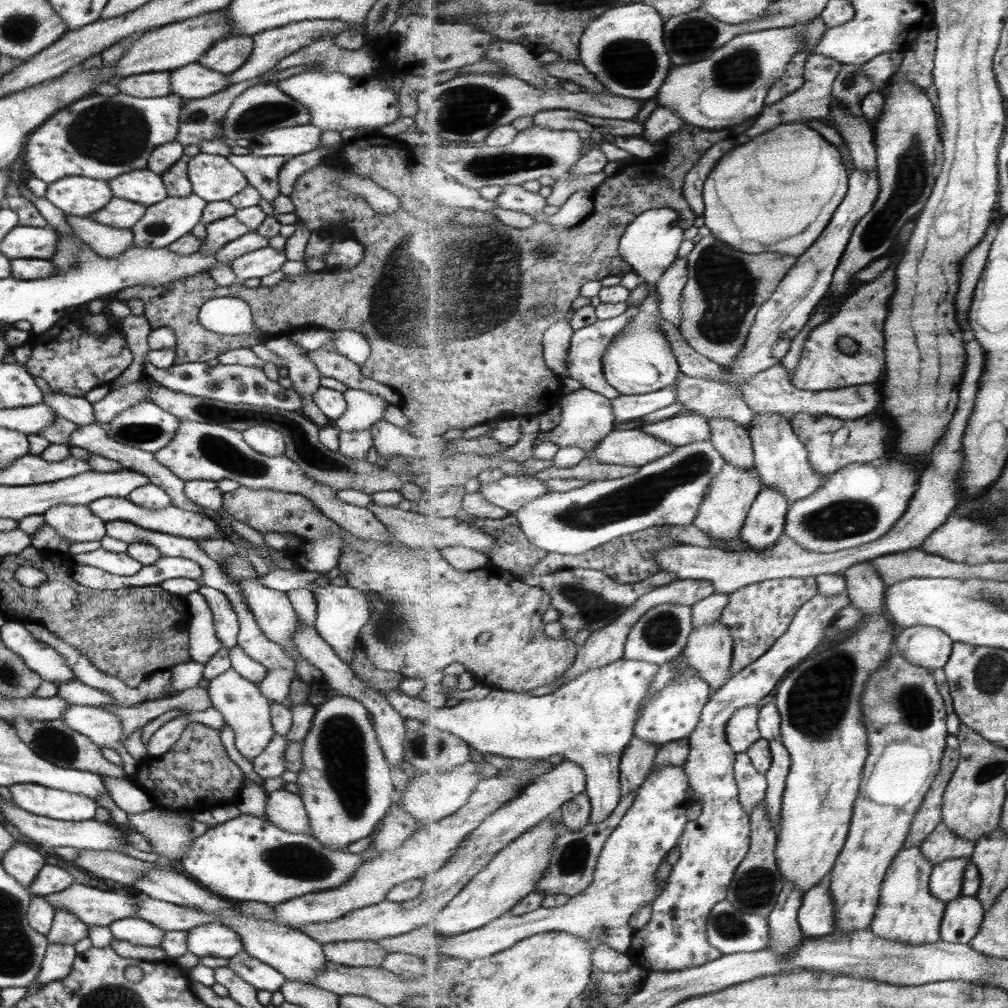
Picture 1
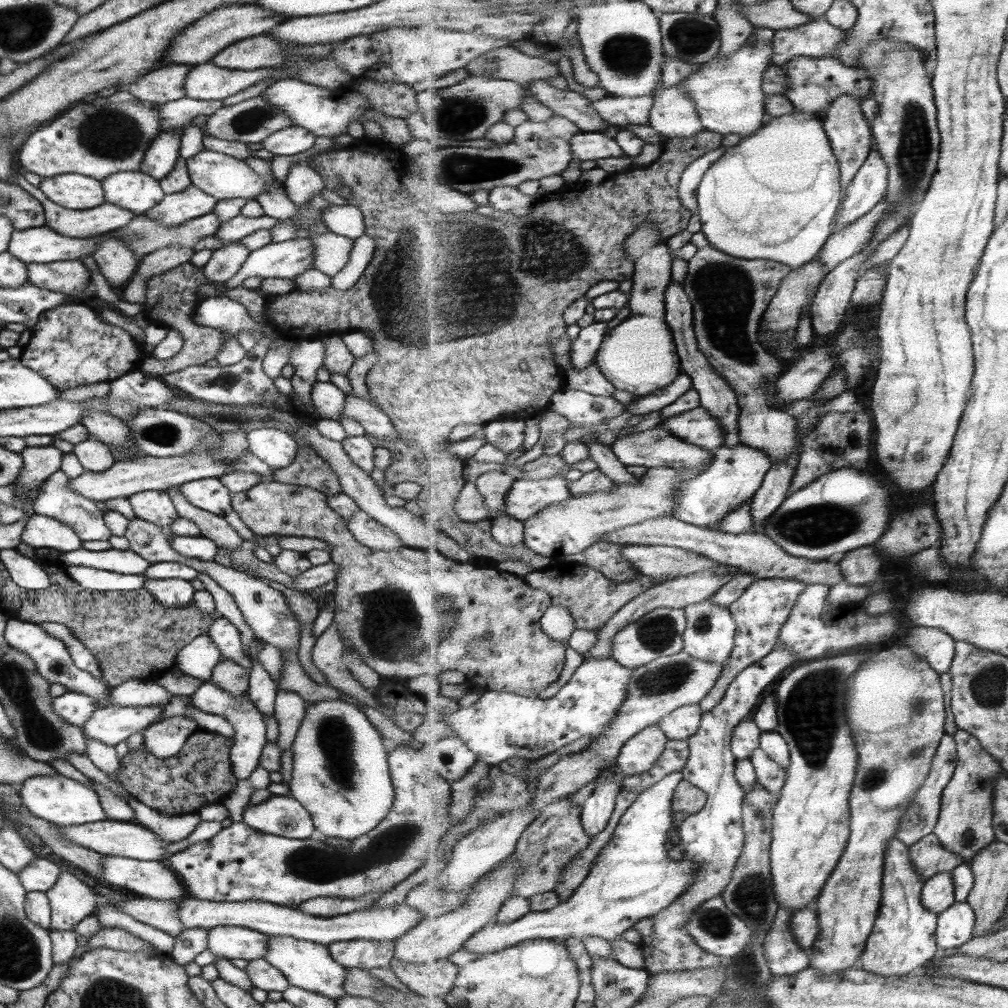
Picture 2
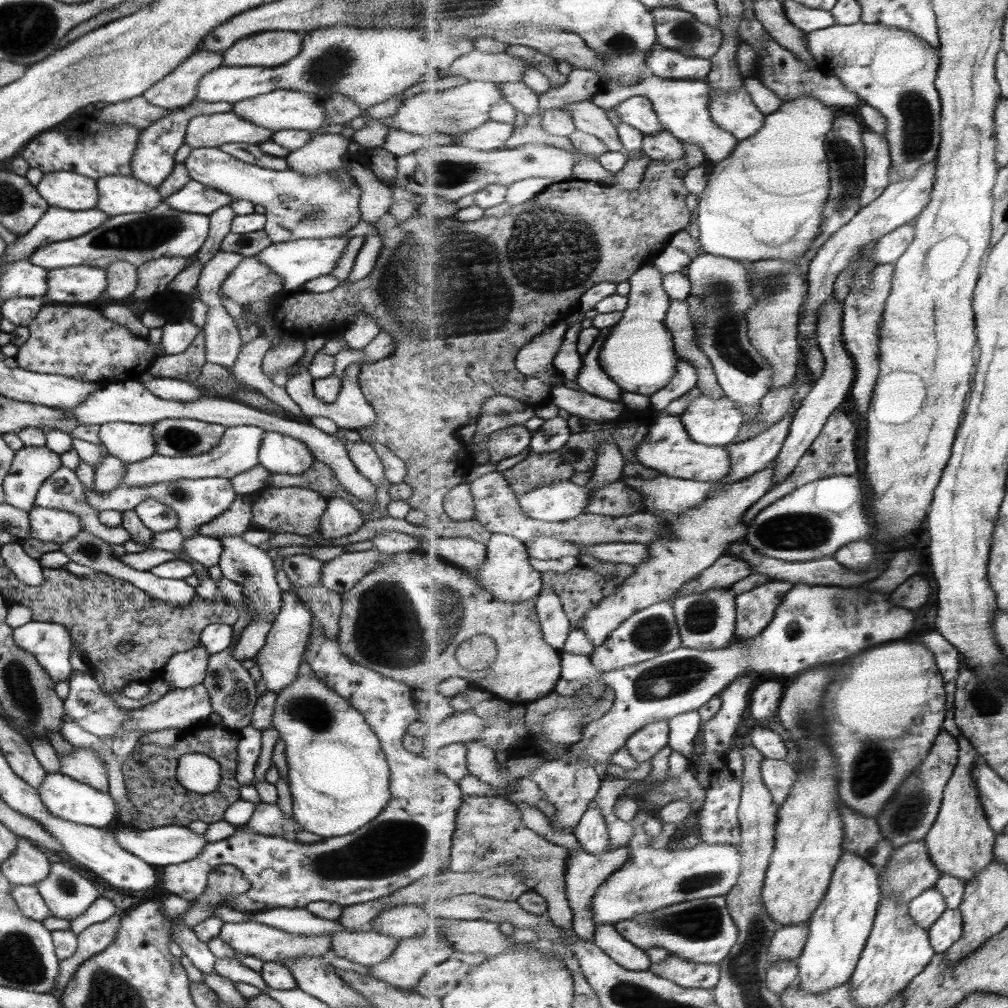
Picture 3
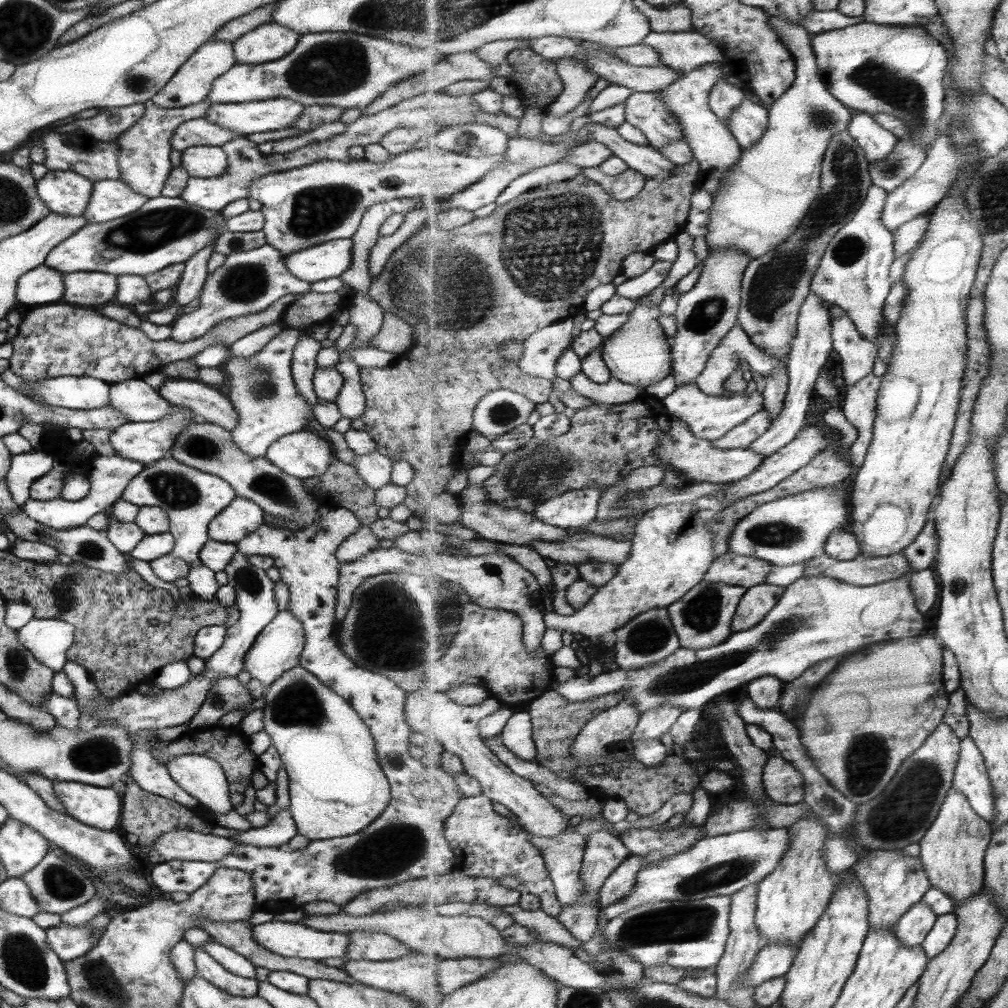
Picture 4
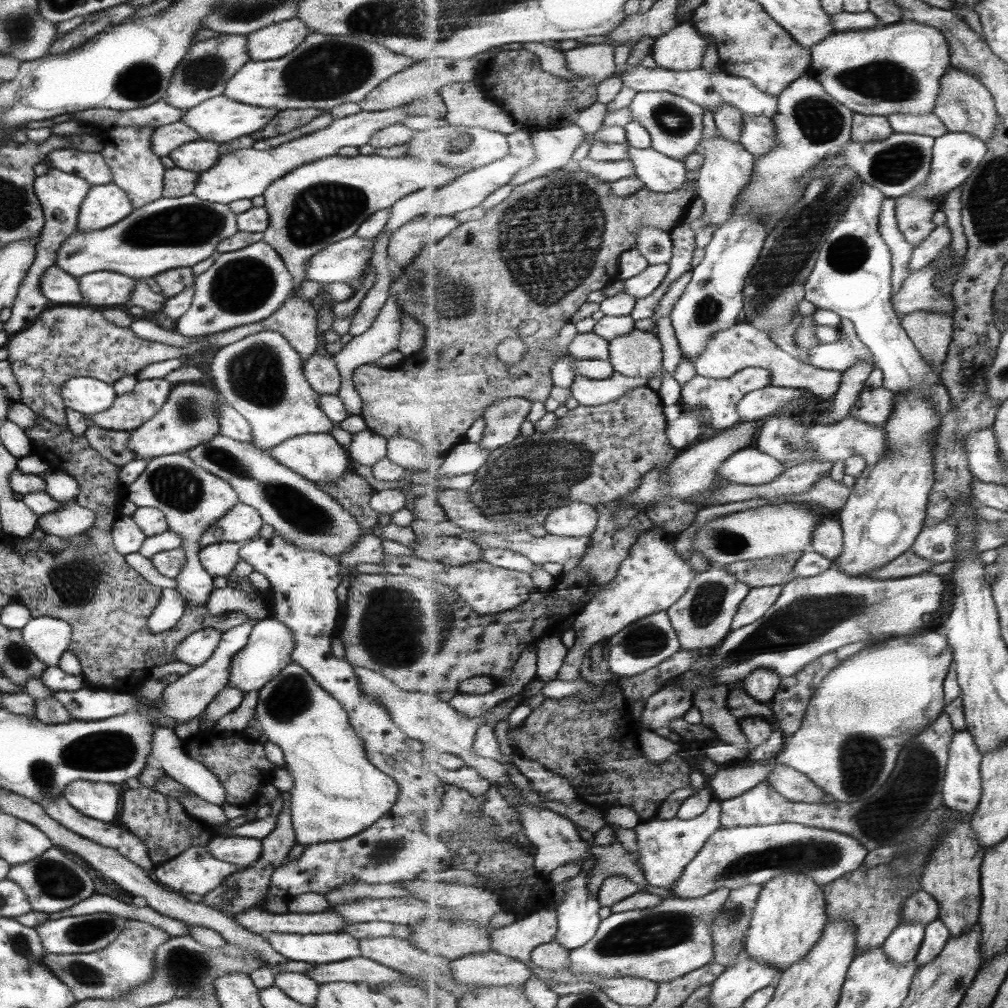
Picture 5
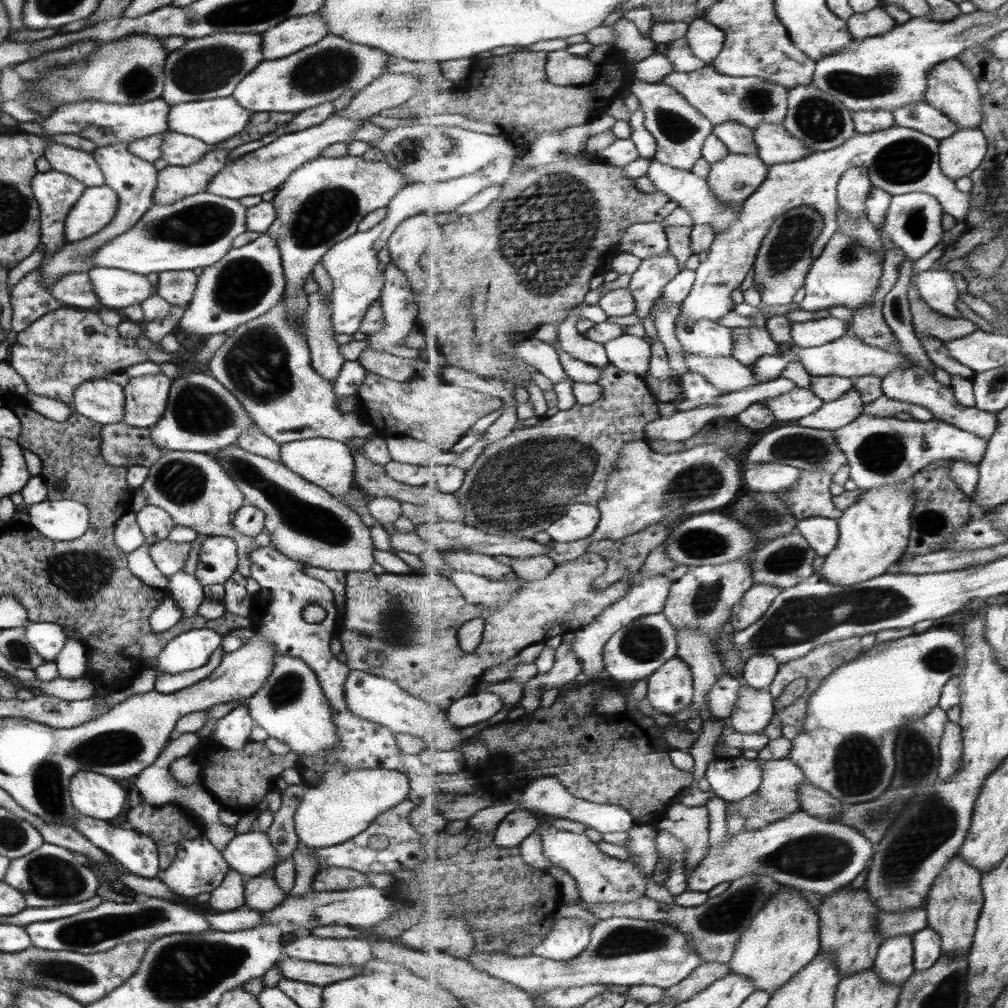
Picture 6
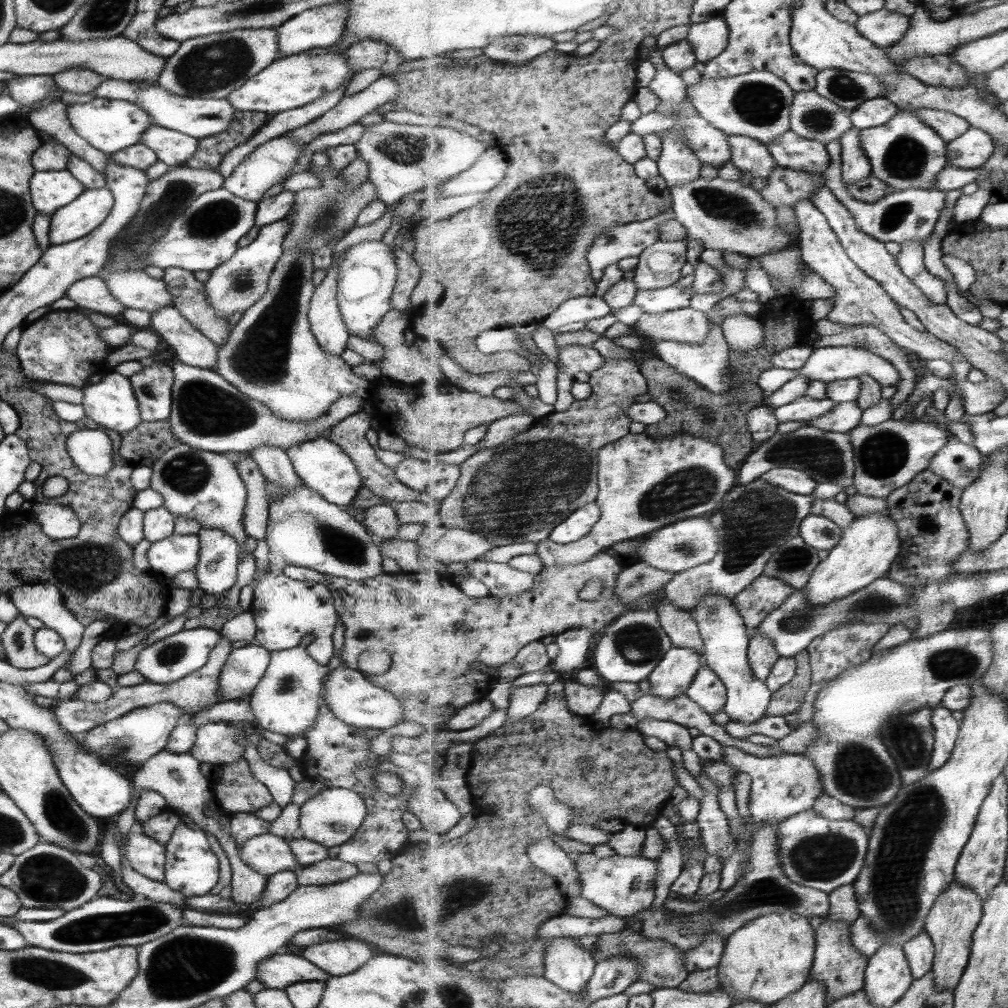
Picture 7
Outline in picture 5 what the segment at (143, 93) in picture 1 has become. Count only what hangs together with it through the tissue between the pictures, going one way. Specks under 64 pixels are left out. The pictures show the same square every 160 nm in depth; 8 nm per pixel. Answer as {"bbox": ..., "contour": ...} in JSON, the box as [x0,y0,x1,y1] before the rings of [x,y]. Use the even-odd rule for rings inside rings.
{"bbox":[163,35,249,111],"contour":[[[219,35],[191,43],[172,70],[163,100],[173,108],[186,111],[203,100],[222,95],[226,82],[249,60],[246,35]]]}

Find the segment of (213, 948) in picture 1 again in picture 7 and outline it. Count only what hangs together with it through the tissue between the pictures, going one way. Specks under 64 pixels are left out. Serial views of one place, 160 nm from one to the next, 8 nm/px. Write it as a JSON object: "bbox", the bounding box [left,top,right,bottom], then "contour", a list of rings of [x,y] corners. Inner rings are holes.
{"bbox":[302,940,373,976],"contour":[[[335,940],[307,946],[302,949],[303,958],[313,966],[321,968],[329,976],[343,976],[355,972],[363,966],[373,954],[367,944],[355,940]]]}

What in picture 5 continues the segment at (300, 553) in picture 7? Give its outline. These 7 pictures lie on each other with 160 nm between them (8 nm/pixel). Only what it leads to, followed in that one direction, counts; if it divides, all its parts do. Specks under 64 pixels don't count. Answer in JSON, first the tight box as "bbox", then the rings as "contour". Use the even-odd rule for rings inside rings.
{"bbox":[185,434,362,561],"contour":[[[217,434],[185,453],[198,467],[229,484],[236,492],[238,502],[256,510],[262,523],[273,528],[273,534],[292,542],[297,548],[314,550],[338,561],[340,554],[349,552],[362,535],[354,516],[351,516],[334,498],[325,494],[316,483],[305,480],[296,472],[271,458],[267,451],[261,450],[251,443],[231,440],[229,437]]]}

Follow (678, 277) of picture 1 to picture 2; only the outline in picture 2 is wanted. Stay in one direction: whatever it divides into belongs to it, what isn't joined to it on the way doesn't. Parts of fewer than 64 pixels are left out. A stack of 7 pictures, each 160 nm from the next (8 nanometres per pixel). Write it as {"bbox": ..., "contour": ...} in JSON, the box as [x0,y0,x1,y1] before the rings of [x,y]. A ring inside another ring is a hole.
{"bbox":[665,283,743,448],"contour":[[[672,283],[665,294],[665,299],[666,320],[674,334],[682,370],[692,377],[693,389],[700,394],[701,407],[706,408],[714,417],[717,417],[717,420],[720,420],[721,426],[725,430],[725,446],[735,448],[743,445],[743,440],[741,440],[740,400],[737,398],[736,391],[712,367],[712,364],[708,361],[708,356],[701,352],[696,337],[696,328],[694,327],[694,304],[687,295],[685,286],[681,283]]]}

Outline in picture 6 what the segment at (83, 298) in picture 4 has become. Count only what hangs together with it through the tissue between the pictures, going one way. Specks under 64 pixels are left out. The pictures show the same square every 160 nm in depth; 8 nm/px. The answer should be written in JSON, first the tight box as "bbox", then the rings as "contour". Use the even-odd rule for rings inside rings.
{"bbox":[87,267,155,309],"contour":[[[93,267],[87,271],[87,278],[105,309],[139,305],[155,293],[145,276],[118,268]]]}

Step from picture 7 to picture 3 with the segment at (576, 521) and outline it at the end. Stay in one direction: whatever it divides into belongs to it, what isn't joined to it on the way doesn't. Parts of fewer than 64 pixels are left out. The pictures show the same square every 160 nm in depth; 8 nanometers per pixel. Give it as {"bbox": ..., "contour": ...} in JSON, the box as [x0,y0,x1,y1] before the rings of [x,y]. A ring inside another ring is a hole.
{"bbox":[518,442,625,522],"contour":[[[604,442],[598,448],[592,484],[617,482],[624,476],[625,457],[616,442]],[[564,480],[534,488],[518,499],[527,516],[545,522],[561,522],[585,512],[591,491],[587,484],[578,486],[575,482]]]}

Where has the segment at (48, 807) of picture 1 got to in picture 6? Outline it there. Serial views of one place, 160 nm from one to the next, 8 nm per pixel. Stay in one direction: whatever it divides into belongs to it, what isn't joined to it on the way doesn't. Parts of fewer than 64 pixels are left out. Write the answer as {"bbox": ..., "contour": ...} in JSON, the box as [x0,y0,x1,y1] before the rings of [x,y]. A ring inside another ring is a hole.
{"bbox":[68,772,125,820],"contour":[[[75,772],[68,791],[75,810],[95,820],[115,818],[125,804],[125,790],[109,776],[95,772]]]}

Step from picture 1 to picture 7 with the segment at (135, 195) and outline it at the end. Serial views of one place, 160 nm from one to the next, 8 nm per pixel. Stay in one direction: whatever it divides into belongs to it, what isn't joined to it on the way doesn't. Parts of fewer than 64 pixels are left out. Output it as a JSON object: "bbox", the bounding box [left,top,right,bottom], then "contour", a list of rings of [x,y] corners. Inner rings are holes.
{"bbox":[49,187,113,244],"contour":[[[106,187],[85,189],[75,200],[51,214],[49,244],[65,244],[94,231],[109,215],[113,202]]]}

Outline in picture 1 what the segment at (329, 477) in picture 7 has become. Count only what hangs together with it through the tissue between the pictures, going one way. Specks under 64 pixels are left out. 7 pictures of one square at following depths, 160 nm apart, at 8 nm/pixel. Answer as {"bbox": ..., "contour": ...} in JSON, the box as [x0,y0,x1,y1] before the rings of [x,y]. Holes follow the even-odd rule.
{"bbox":[241,425,286,456],"contour":[[[254,425],[241,434],[245,444],[263,456],[281,456],[286,449],[283,434],[273,428]]]}

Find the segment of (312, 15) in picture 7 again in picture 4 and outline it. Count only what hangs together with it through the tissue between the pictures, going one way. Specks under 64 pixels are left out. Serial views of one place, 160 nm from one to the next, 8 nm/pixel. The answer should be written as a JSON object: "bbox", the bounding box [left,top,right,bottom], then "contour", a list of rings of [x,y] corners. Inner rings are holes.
{"bbox":[232,21,300,64],"contour":[[[273,21],[262,23],[232,42],[234,59],[239,64],[279,60],[293,50],[300,35]]]}

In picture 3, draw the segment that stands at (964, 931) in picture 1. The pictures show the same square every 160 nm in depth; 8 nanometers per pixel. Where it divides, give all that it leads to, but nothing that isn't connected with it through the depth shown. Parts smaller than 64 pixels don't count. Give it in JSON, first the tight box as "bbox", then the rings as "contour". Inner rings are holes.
{"bbox":[929,909,964,952],"contour":[[[948,909],[929,929],[936,952],[948,951],[964,934],[964,915],[960,909]]]}

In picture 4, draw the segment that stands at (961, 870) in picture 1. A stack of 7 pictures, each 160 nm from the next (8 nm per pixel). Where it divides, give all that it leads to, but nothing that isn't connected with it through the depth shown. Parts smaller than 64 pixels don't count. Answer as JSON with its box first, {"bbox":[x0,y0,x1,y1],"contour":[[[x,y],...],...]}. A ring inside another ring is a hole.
{"bbox":[893,902,938,946],"contour":[[[920,902],[907,911],[893,931],[904,946],[919,946],[932,931],[938,916],[929,905]]]}

